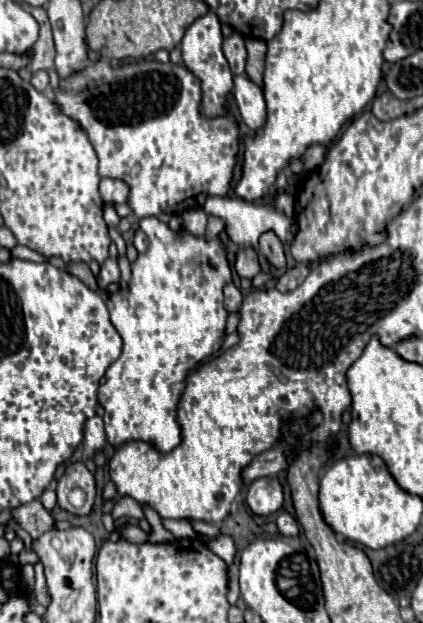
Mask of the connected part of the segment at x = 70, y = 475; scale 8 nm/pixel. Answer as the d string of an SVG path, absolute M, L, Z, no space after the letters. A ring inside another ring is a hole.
M83 462L71 464L71 466L65 470L65 474L61 476L61 480L57 482L57 504L59 504L63 510L71 512L71 514L85 516L85 514L91 512L93 500L95 500L95 478L93 478L93 474L85 468ZM75 486L77 486L77 488L83 488L83 490L87 492L87 502L85 502L85 506L79 508L79 510L73 508L73 506L69 504L69 500L67 500L71 488L75 488Z

